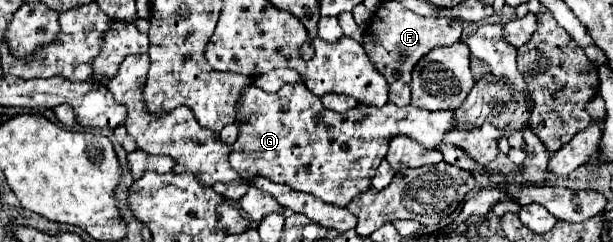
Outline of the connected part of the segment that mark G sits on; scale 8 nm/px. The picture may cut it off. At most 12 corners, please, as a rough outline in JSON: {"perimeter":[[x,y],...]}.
{"perimeter":[[305,85],[241,95],[241,177],[345,207],[389,141],[435,149],[453,111],[357,105]]}

